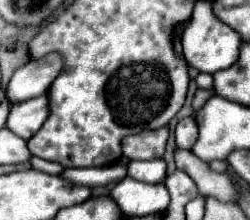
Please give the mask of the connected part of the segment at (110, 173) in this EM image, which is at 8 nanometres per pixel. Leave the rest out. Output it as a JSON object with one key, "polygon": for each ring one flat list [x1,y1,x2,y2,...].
{"polygon":[[110,164,110,166,102,166,102,168,68,168,62,172,62,176,76,184,86,184,90,188,96,188,96,186,106,186,110,182,124,178,126,166]]}

